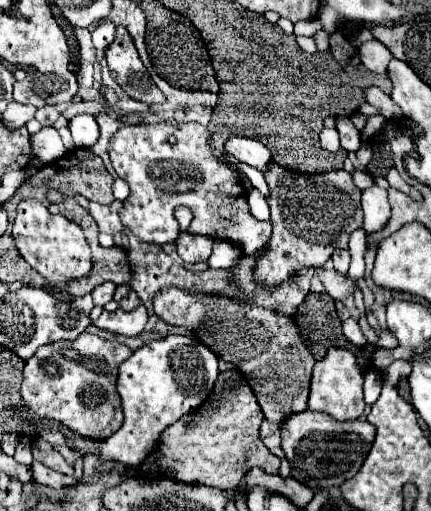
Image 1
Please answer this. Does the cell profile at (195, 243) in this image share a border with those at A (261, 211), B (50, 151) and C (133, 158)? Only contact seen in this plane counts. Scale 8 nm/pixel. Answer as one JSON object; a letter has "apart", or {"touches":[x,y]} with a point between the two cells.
{"A":"apart","B":"apart","C":{"touches":[202,234]}}

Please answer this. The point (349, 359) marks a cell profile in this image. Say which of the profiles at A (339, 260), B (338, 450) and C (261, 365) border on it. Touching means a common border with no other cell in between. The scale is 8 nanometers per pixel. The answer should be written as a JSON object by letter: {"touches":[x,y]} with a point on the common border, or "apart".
{"A":"apart","B":{"touches":[332,416]},"C":{"touches":[309,385]}}

